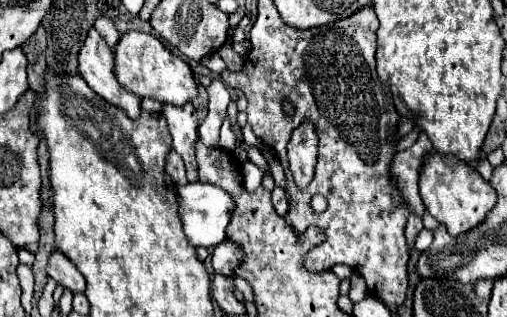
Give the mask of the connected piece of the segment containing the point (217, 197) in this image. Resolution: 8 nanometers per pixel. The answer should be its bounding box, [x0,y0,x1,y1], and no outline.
[178,181,234,247]

